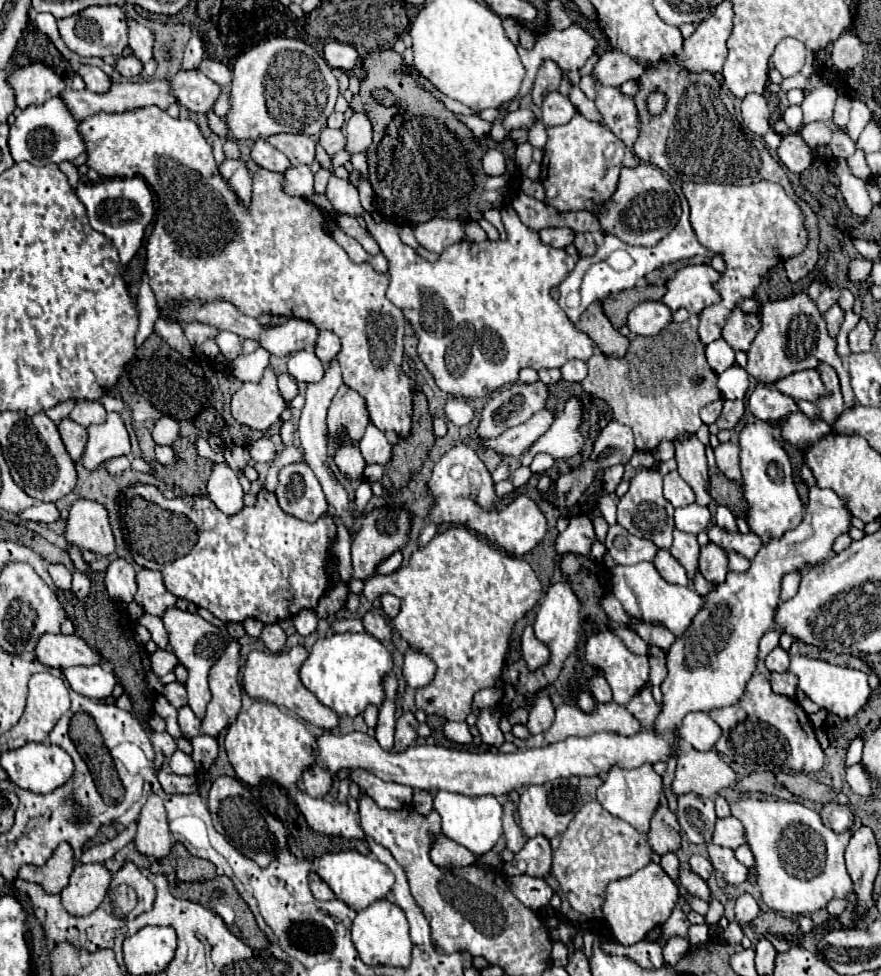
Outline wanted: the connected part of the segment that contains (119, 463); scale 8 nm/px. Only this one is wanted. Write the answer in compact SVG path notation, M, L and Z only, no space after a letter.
M120 456L120 458L108 460L104 466L106 466L106 470L108 470L112 476L118 476L118 474L122 474L126 468L130 468L130 460L128 460L126 456Z

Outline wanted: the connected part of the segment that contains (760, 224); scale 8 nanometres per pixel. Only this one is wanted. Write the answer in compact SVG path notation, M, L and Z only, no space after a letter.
M766 180L748 186L684 182L682 192L690 206L690 224L698 242L704 248L720 254L726 262L726 270L720 274L720 280L714 282L714 288L722 300L700 312L698 334L704 344L710 344L722 338L722 328L730 312L740 300L754 296L756 288L774 266L806 250L806 218L802 208L784 192L780 184Z

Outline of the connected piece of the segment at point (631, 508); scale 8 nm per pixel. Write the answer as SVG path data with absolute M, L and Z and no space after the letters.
M640 470L632 480L628 492L618 502L618 524L630 534L654 542L658 548L670 548L674 532L674 506L662 496L662 476L658 470Z

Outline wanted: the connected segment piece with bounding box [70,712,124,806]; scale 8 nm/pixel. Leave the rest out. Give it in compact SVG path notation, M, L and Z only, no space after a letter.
M78 712L72 716L70 738L82 760L88 764L102 800L110 806L118 804L124 796L124 786L116 774L110 752L102 742L102 734L86 712Z

